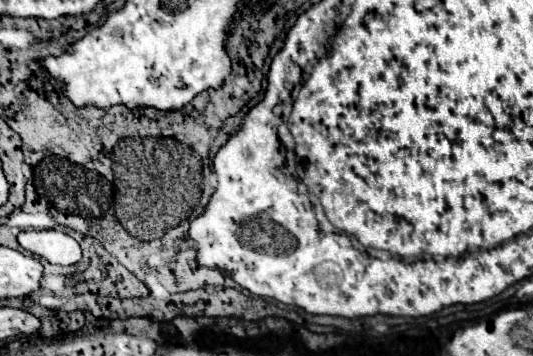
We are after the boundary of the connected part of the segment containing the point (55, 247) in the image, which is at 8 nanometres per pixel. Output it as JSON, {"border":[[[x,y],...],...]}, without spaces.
{"border":[[[61,230],[23,231],[17,240],[25,250],[51,264],[75,264],[81,258],[79,244]]]}

